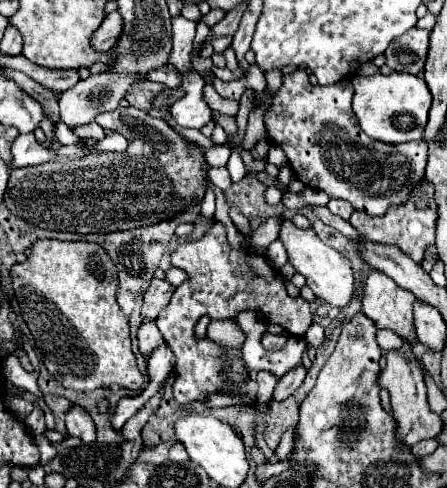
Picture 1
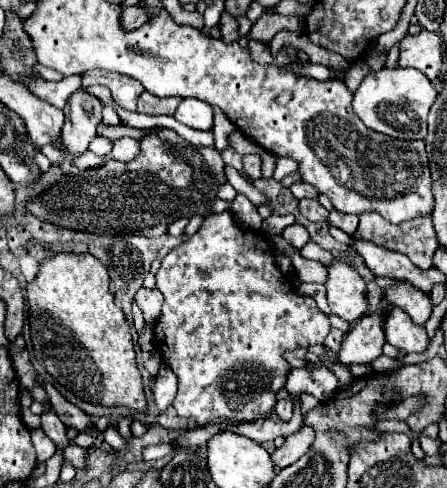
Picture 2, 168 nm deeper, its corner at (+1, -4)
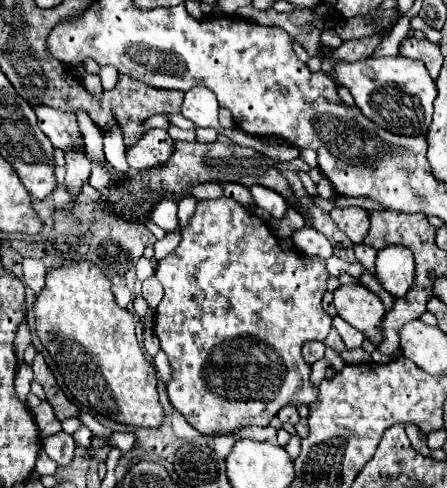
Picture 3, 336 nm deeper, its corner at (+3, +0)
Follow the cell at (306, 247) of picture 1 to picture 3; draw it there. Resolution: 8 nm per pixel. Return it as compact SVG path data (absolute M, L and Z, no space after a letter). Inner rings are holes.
M358 283L342 285L334 291L334 305L338 315L374 345L378 345L384 339L380 323L384 319L386 307L368 287L362 287Z

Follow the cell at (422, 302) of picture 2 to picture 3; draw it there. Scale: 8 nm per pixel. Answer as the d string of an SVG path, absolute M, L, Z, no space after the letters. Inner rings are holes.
M386 245L376 255L376 277L392 297L404 297L414 281L412 251L404 245Z

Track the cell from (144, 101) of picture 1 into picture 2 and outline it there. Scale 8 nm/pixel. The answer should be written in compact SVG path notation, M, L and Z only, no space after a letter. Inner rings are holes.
M90 71L82 75L82 87L90 87L90 85L108 87L112 91L114 101L128 111L136 111L136 101L144 93L144 87L140 81L134 81L132 77L126 77L120 73L108 73L108 71Z

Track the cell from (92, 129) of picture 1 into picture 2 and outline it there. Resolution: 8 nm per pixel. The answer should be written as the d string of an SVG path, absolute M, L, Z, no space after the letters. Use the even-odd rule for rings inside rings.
M122 137L122 139L116 139L112 141L112 157L118 157L118 161L130 161L138 155L140 147L136 143L136 139L130 139L130 137Z

